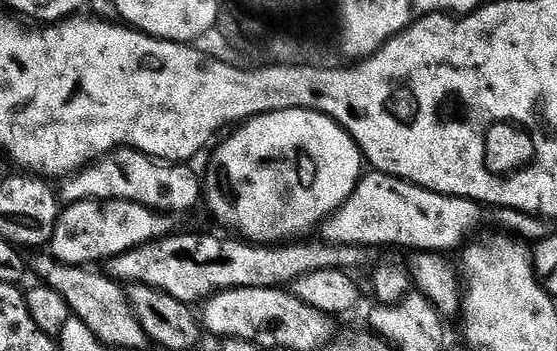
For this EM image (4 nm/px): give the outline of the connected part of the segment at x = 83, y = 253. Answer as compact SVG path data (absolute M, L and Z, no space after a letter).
M110 197L98 203L95 199L83 199L72 207L64 206L59 212L59 220L53 229L49 244L52 257L67 264L89 265L93 259L106 261L114 255L133 250L155 239L163 239L176 230L170 214L156 211L140 203L130 203L128 199Z

